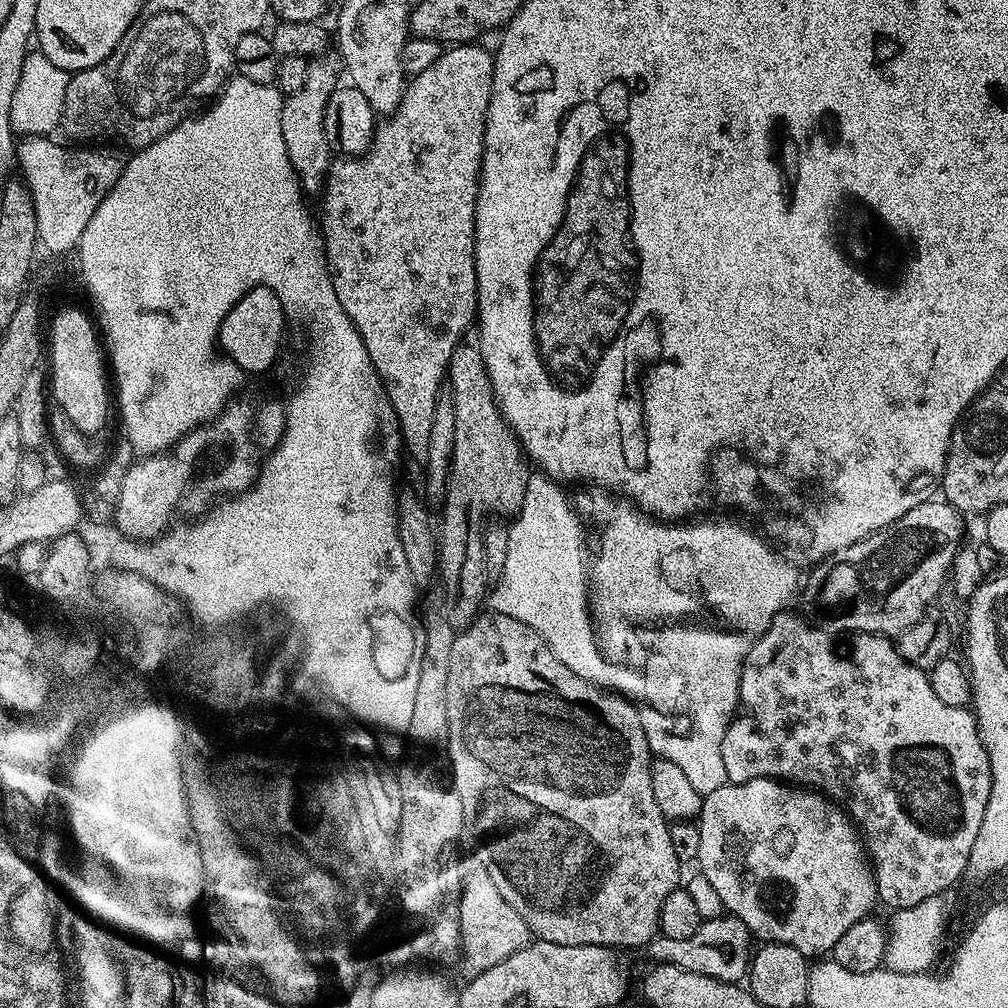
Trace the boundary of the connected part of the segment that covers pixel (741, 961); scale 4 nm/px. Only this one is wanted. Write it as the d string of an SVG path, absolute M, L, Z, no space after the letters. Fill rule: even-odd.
M723 914L705 919L691 938L666 938L657 935L650 945L653 961L676 964L710 978L740 982L748 975L750 957L754 952L754 940L746 925L737 916Z

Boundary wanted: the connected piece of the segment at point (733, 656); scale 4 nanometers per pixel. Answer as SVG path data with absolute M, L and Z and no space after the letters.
M529 475L526 498L508 529L510 546L506 549L506 570L495 581L493 588L496 589L493 592L491 589L490 592L491 611L518 618L518 622L534 629L547 642L550 650L554 650L558 659L566 662L570 670L574 670L574 674L586 678L591 684L615 690L639 706L644 733L653 753L661 760L675 762L686 774L686 779L694 785L694 790L698 790L703 797L709 796L714 790L718 790L718 786L728 783L726 765L722 763L722 738L736 715L740 702L740 679L746 654L750 654L754 642L758 642L758 638L766 634L774 617L785 611L787 604L784 603L795 592L797 595L796 568L791 564L793 561L783 560L779 556L781 553L763 535L755 536L750 529L743 528L740 524L731 524L728 520L700 518L695 522L665 522L650 518L648 513L641 512L631 500L599 486L588 486L585 487L588 488L585 492L572 493L563 492L560 488L563 487L550 476Z

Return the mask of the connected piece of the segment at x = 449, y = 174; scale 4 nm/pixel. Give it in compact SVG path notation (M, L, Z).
M473 42L470 44L457 44L449 47L447 50L441 51L440 57L434 62L434 66L430 66L426 70L416 72L415 75L407 81L404 96L400 100L396 111L391 113L387 118L381 119L376 125L376 133L372 136L372 144L368 151L362 156L346 156L343 158L333 159L329 169L328 176L324 179L322 189L322 197L324 196L324 228L322 224L322 239L324 241L324 255L328 257L328 267L330 269L330 279L334 286L334 294L338 298L338 302L342 302L342 310L346 310L346 314L350 318L350 322L358 330L358 334L362 338L362 342L366 342L366 354L370 354L370 362L374 366L374 370L380 376L380 380L384 384L384 392L388 395L390 406L396 415L396 423L403 447L406 452L416 459L416 462L422 462L426 458L426 450L430 447L430 426L434 423L434 406L436 399L441 396L442 389L446 384L446 373L448 371L448 363L454 354L454 350L465 339L464 331L468 327L473 327L476 320L476 259L474 258L474 242L476 241L476 195L480 189L480 167L482 166L482 154L484 153L484 123L486 122L486 110L490 106L490 90L492 89L492 75L494 74L494 66L492 65L494 56L491 51L488 52L484 48L479 48L479 43Z

